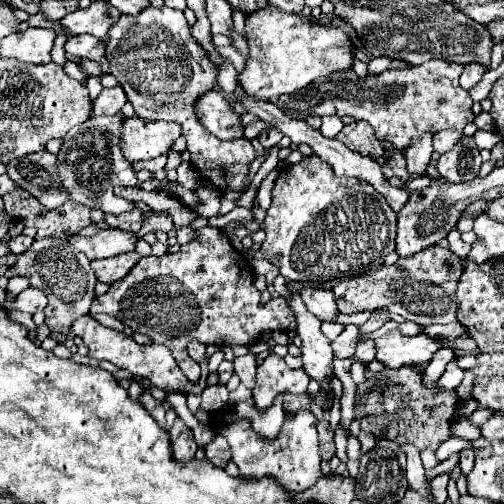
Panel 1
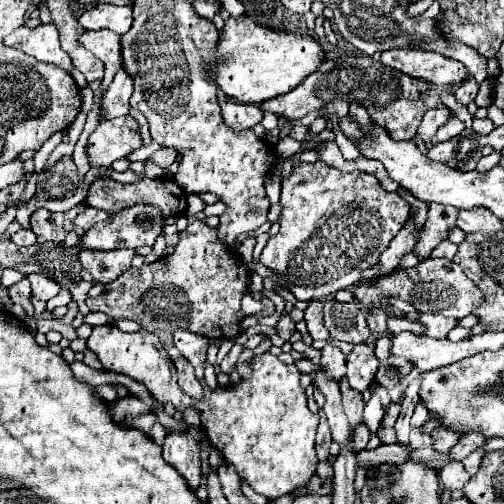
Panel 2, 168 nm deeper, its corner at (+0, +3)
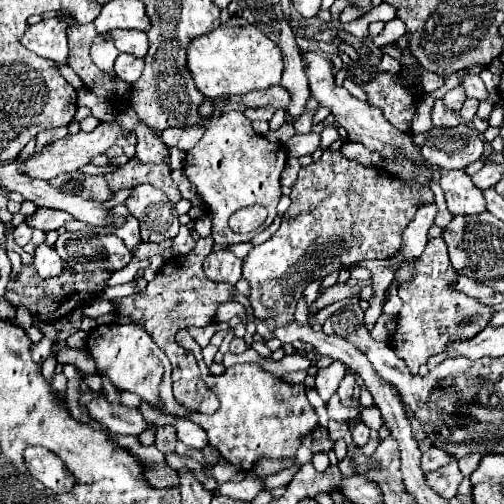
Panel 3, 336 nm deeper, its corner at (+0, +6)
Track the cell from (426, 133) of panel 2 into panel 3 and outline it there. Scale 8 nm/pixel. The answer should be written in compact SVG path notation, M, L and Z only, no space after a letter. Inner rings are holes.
M457 86L457 88L453 88L451 92L447 92L443 96L443 104L445 104L445 108L449 108L453 112L459 112L459 108L463 104L463 98L465 98L465 92L463 92L463 88Z

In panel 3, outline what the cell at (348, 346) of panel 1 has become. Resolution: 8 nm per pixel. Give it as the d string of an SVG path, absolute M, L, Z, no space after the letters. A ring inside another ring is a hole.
M333 360L333 364L329 364L327 368L321 368L317 372L317 382L315 382L315 390L319 392L319 396L327 402L339 388L343 376L347 372L347 366L339 360Z

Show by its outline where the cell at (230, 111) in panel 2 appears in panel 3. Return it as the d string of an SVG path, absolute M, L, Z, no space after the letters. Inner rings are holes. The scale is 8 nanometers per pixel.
M245 108L245 110L243 110L245 118L251 120L251 122L255 122L255 120L271 120L273 112L275 112L275 110L263 110L263 108Z

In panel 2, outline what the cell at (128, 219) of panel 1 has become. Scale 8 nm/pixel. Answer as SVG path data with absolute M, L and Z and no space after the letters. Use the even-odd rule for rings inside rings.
M87 207L87 209L83 209L77 217L75 217L75 227L81 227L81 229L91 229L95 223L99 223L99 221L103 221L105 217L109 217L105 211L99 211L99 209L93 209L93 207Z

